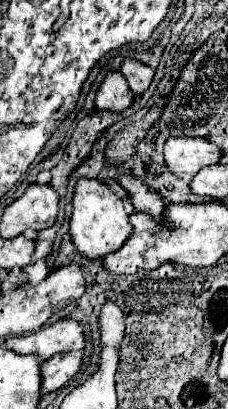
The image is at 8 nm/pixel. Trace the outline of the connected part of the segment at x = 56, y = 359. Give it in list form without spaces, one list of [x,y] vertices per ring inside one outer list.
[[[83,351],[55,353],[43,363],[43,393],[61,389],[73,375],[79,373],[83,363]]]

